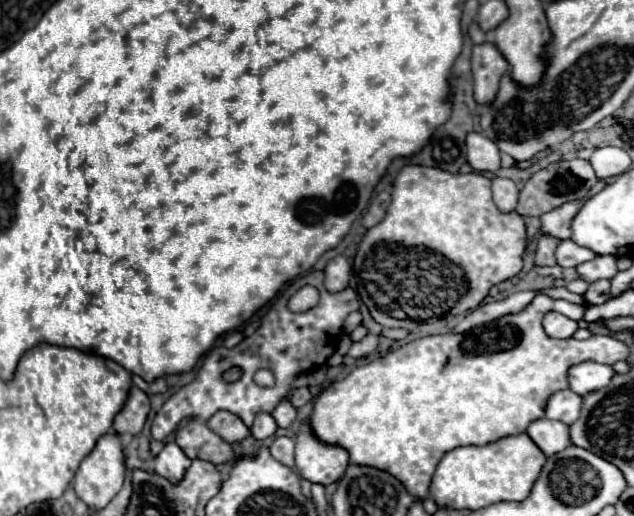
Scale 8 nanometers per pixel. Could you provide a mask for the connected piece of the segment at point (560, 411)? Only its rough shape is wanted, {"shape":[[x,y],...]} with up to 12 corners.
{"shape":[[563,389],[549,397],[547,419],[571,425],[579,419],[581,395]]}

